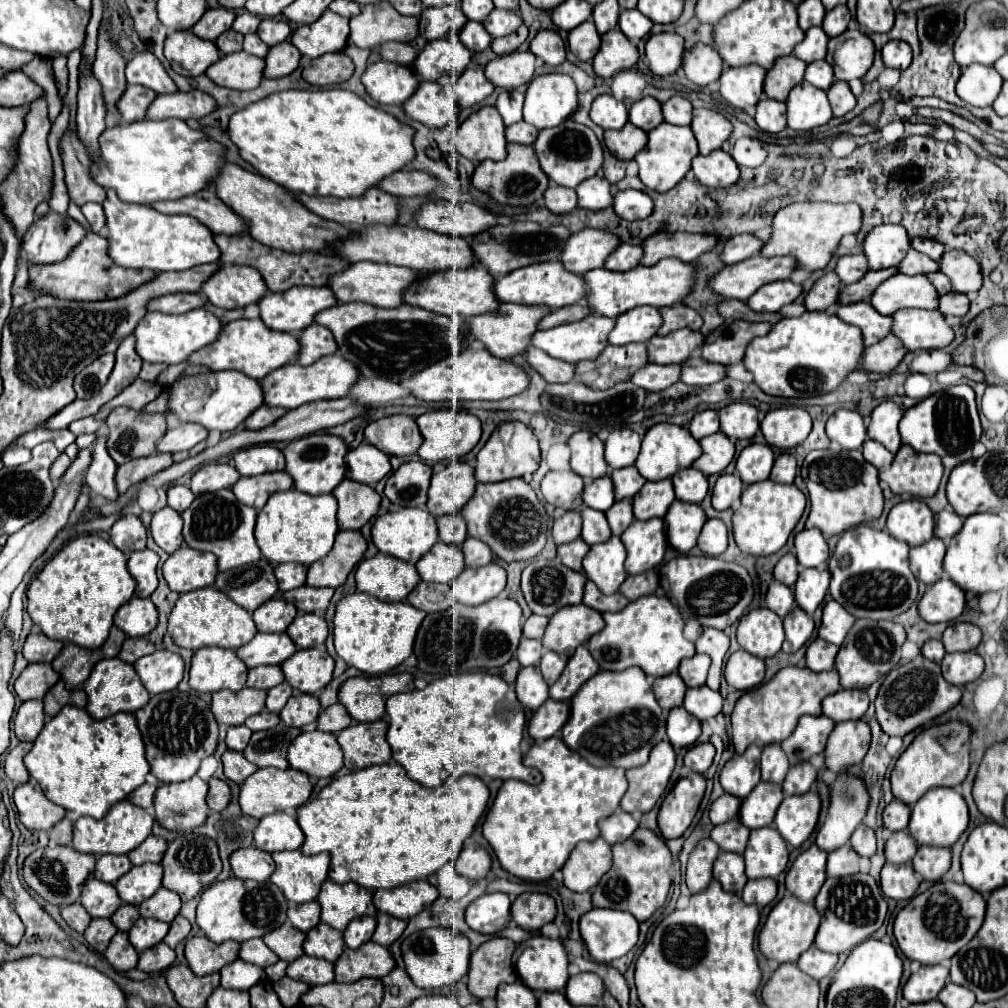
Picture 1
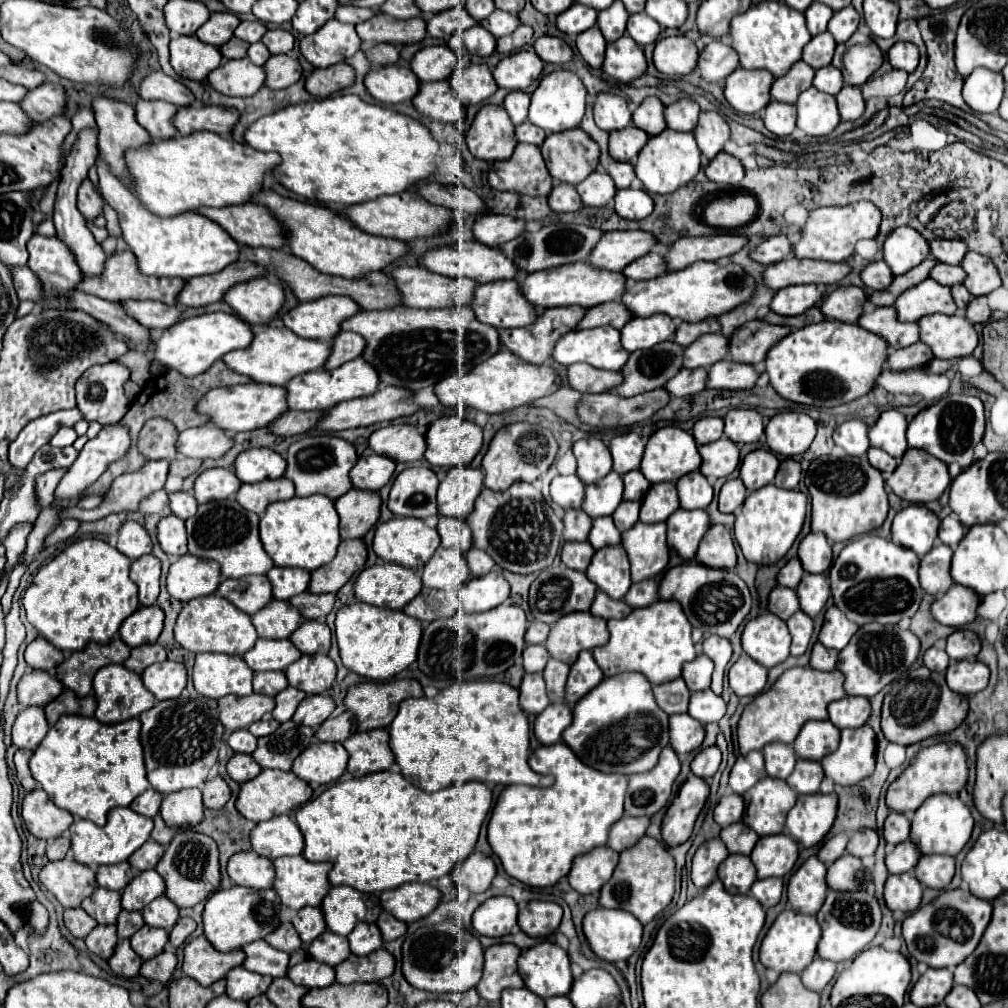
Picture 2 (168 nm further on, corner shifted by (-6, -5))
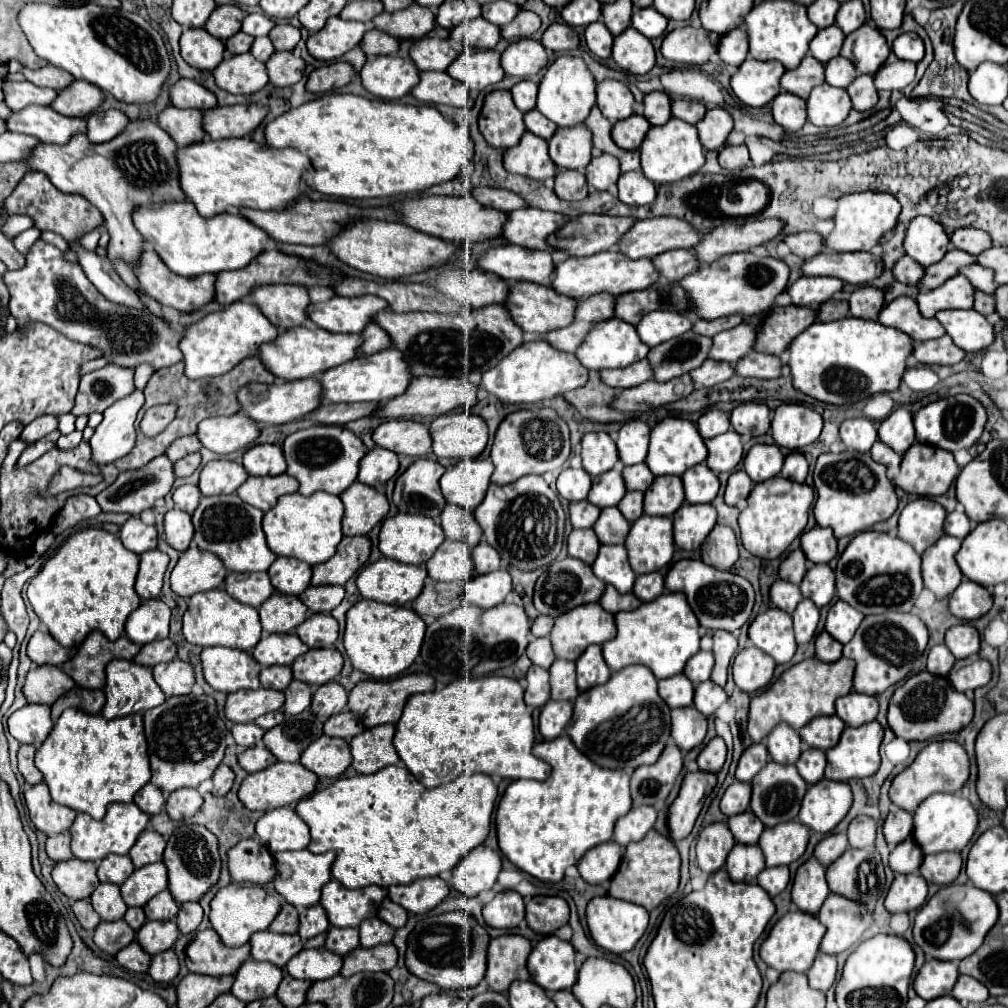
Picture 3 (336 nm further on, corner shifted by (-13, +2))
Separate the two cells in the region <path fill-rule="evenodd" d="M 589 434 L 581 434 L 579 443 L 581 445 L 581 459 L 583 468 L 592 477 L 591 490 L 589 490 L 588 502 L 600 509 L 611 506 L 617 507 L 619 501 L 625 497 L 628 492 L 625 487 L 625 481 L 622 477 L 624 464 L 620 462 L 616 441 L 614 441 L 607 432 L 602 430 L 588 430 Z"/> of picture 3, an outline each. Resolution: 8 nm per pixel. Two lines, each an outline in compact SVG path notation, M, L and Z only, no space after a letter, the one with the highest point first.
M588 430L589 434L581 434L581 459L583 468L591 477L605 473L616 466L619 459L616 441L602 430Z
M617 461L616 466L605 473L592 477L591 490L589 490L588 502L600 509L611 506L617 507L619 501L628 492L622 477L624 464Z

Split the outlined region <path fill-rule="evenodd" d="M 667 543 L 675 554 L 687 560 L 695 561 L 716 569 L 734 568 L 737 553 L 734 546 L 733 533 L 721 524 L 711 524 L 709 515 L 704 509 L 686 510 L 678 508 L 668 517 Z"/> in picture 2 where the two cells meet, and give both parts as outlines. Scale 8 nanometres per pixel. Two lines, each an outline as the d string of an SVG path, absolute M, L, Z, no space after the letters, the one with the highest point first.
M678 508L666 523L669 548L687 562L694 561L700 541L711 526L708 513L704 509Z
M711 524L700 541L694 561L707 567L731 570L737 563L734 541L733 533L728 527Z

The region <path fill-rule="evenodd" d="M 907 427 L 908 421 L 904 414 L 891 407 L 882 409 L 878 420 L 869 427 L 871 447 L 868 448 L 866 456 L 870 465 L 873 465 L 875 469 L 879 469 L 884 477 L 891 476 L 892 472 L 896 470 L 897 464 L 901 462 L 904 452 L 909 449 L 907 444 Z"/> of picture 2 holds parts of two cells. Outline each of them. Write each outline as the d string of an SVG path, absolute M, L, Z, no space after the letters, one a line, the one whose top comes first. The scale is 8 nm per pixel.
M896 408L882 409L878 420L869 427L871 446L878 447L890 454L896 461L901 462L907 444L908 421L904 414Z
M871 446L868 448L866 456L870 465L879 469L884 477L891 476L892 472L896 470L898 464L896 459L878 447Z

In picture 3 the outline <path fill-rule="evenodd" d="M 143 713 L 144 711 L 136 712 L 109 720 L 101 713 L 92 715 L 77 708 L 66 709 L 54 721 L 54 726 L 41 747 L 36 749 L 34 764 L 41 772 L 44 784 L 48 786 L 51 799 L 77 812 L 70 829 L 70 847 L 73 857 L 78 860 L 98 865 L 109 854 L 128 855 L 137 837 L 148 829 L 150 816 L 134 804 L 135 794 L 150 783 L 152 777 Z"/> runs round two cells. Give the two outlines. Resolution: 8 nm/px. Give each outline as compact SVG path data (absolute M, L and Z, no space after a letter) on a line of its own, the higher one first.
M77 708L64 710L34 757L51 799L95 820L105 817L109 804L134 803L135 794L152 777L143 713L109 720L101 713L92 715Z
M134 803L109 804L102 820L95 820L89 814L79 812L70 829L71 853L78 860L91 861L96 865L109 854L128 855L137 837L148 829L149 818L150 816L138 809Z

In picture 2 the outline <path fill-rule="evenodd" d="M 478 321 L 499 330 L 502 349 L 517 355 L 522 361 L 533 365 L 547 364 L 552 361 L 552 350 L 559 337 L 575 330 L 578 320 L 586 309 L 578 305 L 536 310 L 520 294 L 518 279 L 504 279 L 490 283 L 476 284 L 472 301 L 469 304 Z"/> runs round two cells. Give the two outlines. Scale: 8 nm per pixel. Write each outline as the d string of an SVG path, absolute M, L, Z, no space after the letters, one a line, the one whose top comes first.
M518 279L476 284L469 306L478 321L496 330L527 327L538 312L520 294Z
M578 305L554 307L539 310L537 317L527 327L515 327L511 329L499 330L499 340L502 349L507 349L517 355L522 361L533 363L533 365L547 364L552 361L552 350L558 342L559 337L575 330L578 320L582 319L586 309Z

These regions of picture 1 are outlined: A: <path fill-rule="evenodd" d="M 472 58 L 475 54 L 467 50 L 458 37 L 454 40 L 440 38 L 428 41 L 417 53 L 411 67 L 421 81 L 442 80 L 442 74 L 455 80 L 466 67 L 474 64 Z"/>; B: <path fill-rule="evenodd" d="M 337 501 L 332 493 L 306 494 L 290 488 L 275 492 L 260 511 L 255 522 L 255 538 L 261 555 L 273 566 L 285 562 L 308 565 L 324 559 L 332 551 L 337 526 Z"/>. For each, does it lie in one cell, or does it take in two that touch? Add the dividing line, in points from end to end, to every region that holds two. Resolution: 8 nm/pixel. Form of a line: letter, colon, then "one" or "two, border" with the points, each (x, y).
A: one
B: one

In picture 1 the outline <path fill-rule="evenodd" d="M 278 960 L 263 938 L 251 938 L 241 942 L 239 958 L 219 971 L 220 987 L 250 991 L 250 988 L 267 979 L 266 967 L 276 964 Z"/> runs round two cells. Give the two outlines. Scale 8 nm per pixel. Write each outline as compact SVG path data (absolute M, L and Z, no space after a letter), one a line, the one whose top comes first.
M251 938L250 940L241 942L239 958L265 969L271 966L271 964L276 964L279 960L276 954L266 946L263 938Z
M234 960L219 971L221 977L220 987L232 990L250 991L259 982L267 979L265 968L246 961Z

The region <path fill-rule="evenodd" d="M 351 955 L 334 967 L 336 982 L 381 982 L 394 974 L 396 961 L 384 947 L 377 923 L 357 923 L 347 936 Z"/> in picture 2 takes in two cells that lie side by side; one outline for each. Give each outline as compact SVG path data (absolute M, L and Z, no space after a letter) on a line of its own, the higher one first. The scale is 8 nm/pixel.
M357 923L353 931L347 936L350 952L359 957L373 953L383 948L383 939L377 923Z
M385 947L363 957L351 954L334 967L336 982L342 985L381 982L394 974L394 959Z

